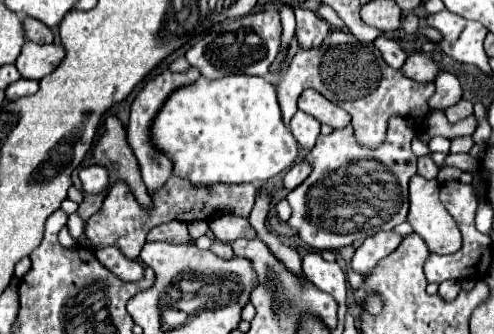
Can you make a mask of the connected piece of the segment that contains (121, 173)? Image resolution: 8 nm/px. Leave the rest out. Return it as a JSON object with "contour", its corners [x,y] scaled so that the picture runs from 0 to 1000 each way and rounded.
{"contour":[[[219,344],[211,362],[211,386],[215,386],[215,398],[211,398],[211,410],[198,416],[198,428],[186,452],[186,470],[170,476],[170,488],[146,518],[146,536],[158,542],[158,512],[166,500],[206,494],[219,506],[223,554],[235,536],[251,536],[263,554],[267,578],[275,584],[279,608],[287,608],[287,620],[304,620],[308,596],[296,578],[296,554],[287,548],[279,482],[271,476],[271,458],[255,422],[255,392],[251,392],[247,368],[231,344]]]}

